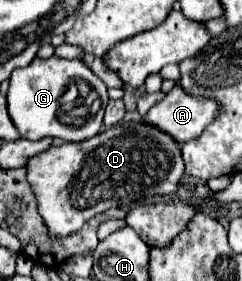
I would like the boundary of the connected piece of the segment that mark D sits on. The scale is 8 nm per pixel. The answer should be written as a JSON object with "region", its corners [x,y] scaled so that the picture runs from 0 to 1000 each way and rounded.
{"region":[[[504,438],[479,452],[455,452],[397,488],[339,502],[339,509],[264,509],[256,523],[207,523],[174,537],[165,552],[132,559],[107,580],[107,637],[149,694],[157,751],[207,822],[231,851],[281,843],[289,829],[322,822],[364,779],[388,765],[463,744],[463,737],[545,737],[570,708],[595,708],[612,694],[702,694],[727,680],[744,630],[760,623],[760,573],[736,509],[678,480],[669,466],[570,438]]]}

